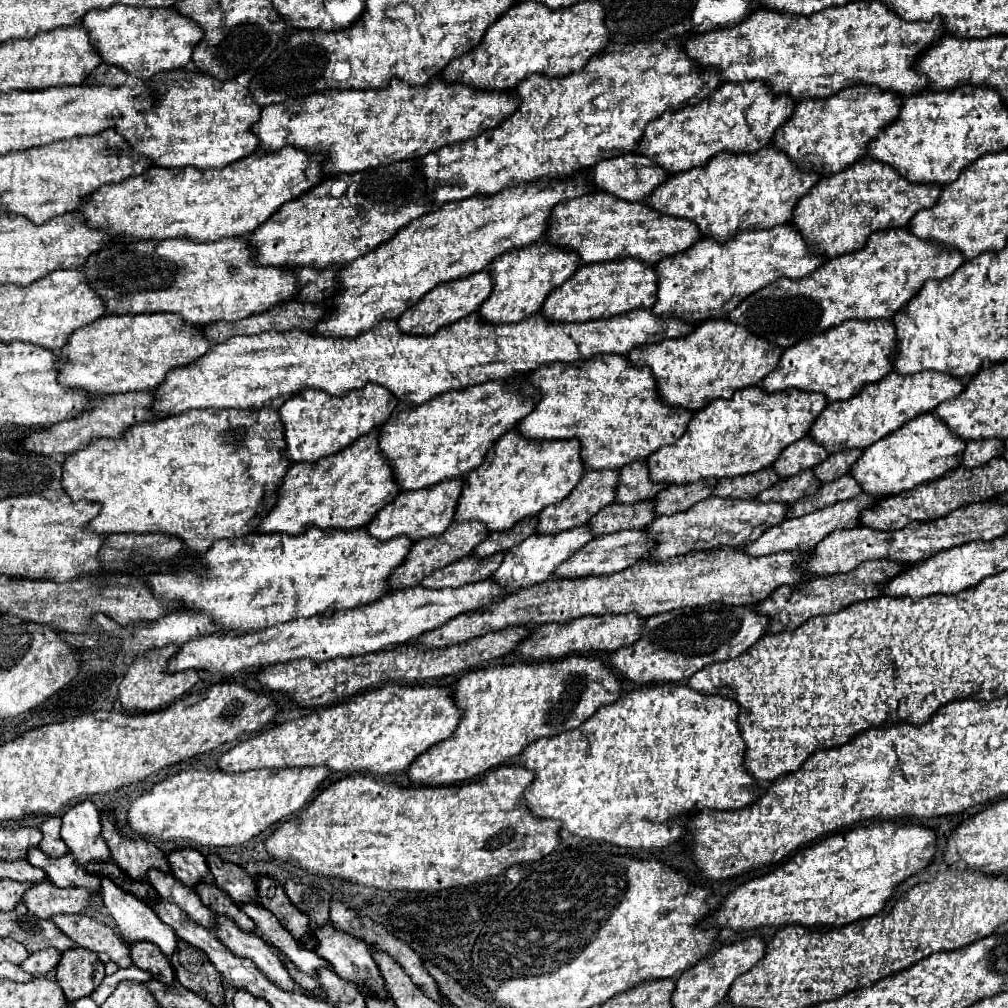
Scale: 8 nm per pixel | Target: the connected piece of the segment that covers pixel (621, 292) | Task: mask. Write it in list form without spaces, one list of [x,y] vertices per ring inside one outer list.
[[[637,258],[585,264],[579,266],[563,286],[555,288],[547,296],[541,314],[545,314],[549,322],[589,322],[613,318],[631,310],[649,310],[653,306],[653,298],[657,296],[655,292],[657,276],[653,274],[653,266],[645,266],[645,262]]]

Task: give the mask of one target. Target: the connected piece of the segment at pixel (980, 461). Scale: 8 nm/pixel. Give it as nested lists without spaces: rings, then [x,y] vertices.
[[[995,438],[993,440],[971,440],[971,442],[967,442],[967,446],[963,450],[961,466],[965,466],[965,468],[983,466],[991,458],[1001,456],[1001,452],[1003,452],[1001,440],[995,440]]]

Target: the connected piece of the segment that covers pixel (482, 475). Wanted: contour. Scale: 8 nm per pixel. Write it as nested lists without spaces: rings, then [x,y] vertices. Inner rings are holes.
[[[515,430],[503,434],[485,454],[483,464],[467,474],[467,482],[461,490],[461,496],[457,500],[457,508],[455,508],[455,522],[469,522],[469,520],[477,520],[483,522],[489,532],[503,532],[509,530],[515,522],[519,522],[521,518],[529,518],[529,516],[537,516],[545,506],[549,504],[557,504],[561,502],[579,482],[581,472],[583,472],[583,464],[581,464],[581,456],[579,456],[579,440],[525,440],[523,436],[519,436]]]

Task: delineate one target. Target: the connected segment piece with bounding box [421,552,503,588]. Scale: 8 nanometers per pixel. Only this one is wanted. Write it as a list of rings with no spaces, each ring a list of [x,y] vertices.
[[[503,552],[493,554],[489,558],[473,558],[465,556],[465,560],[457,560],[445,568],[435,570],[431,576],[421,580],[423,588],[461,588],[465,584],[487,580],[493,570],[501,564]]]

